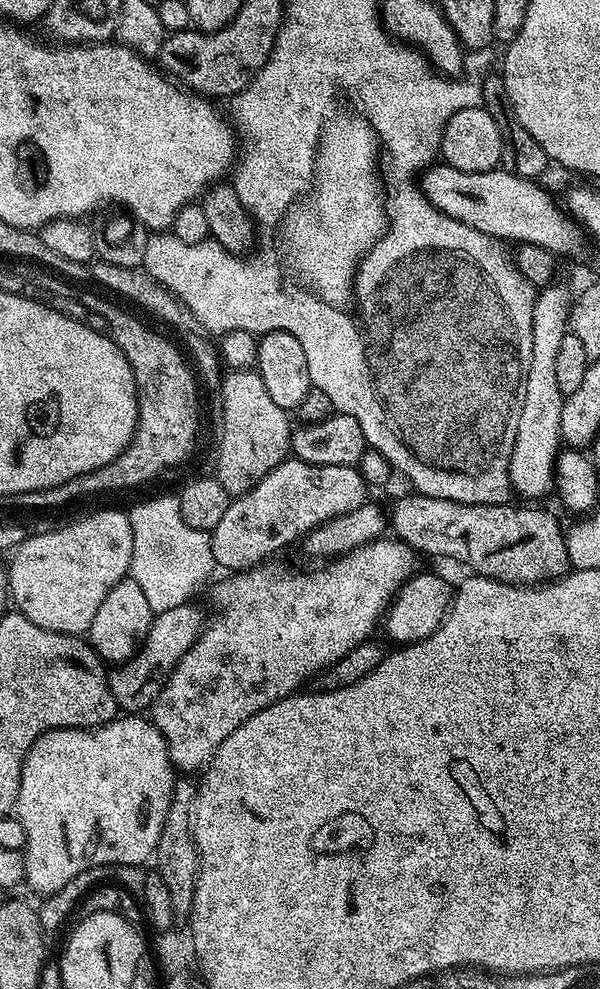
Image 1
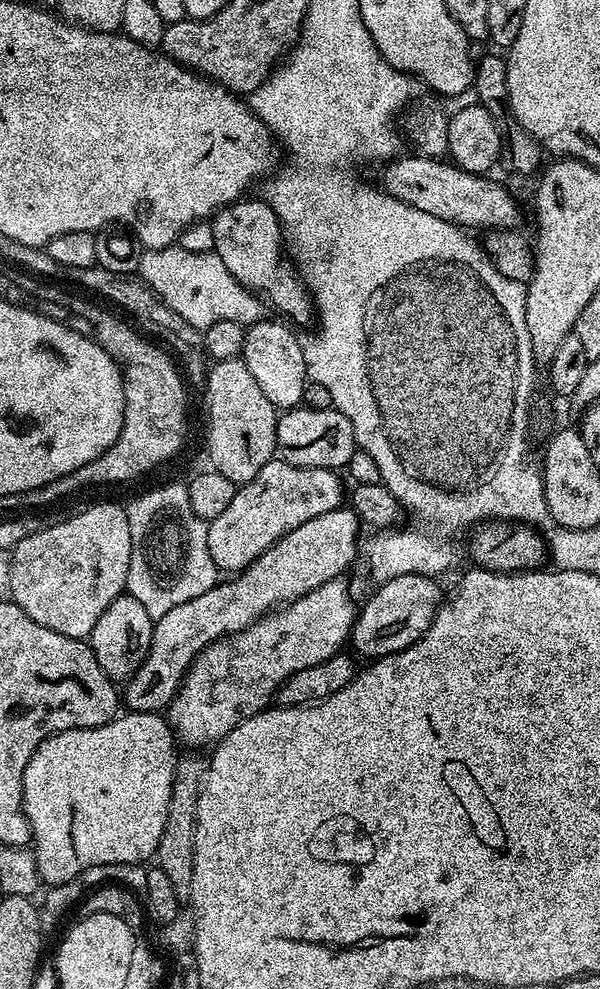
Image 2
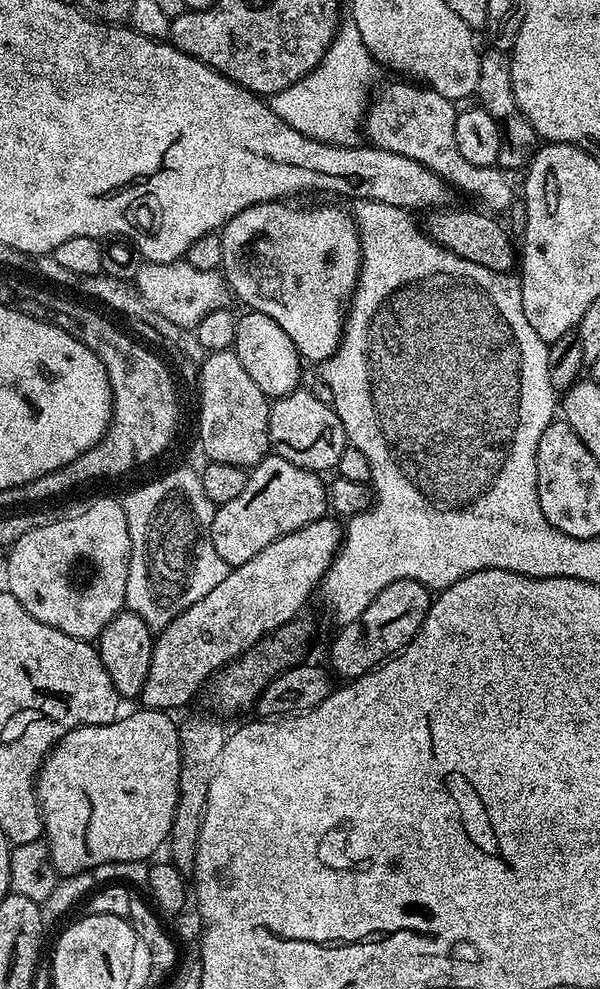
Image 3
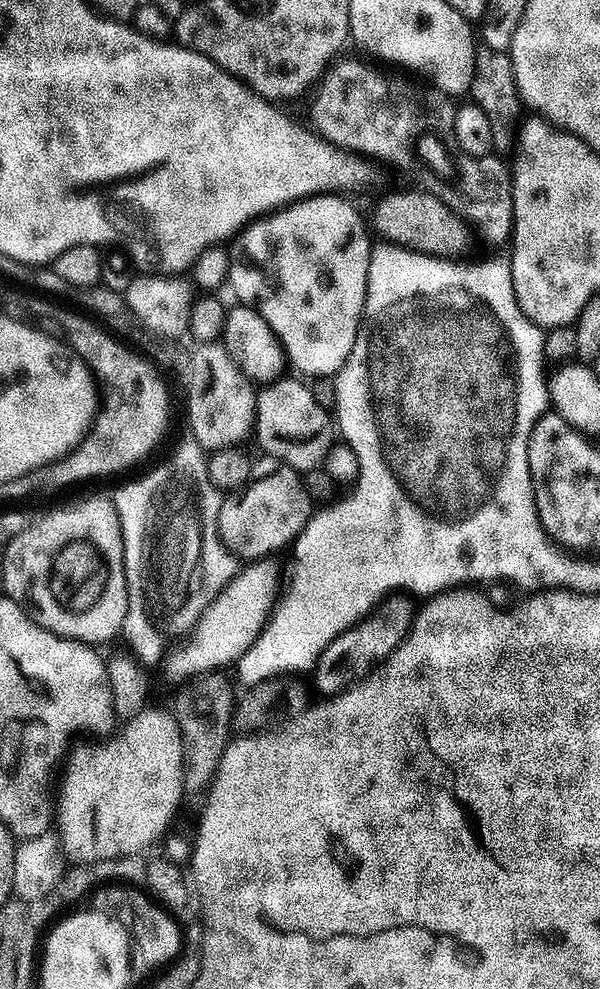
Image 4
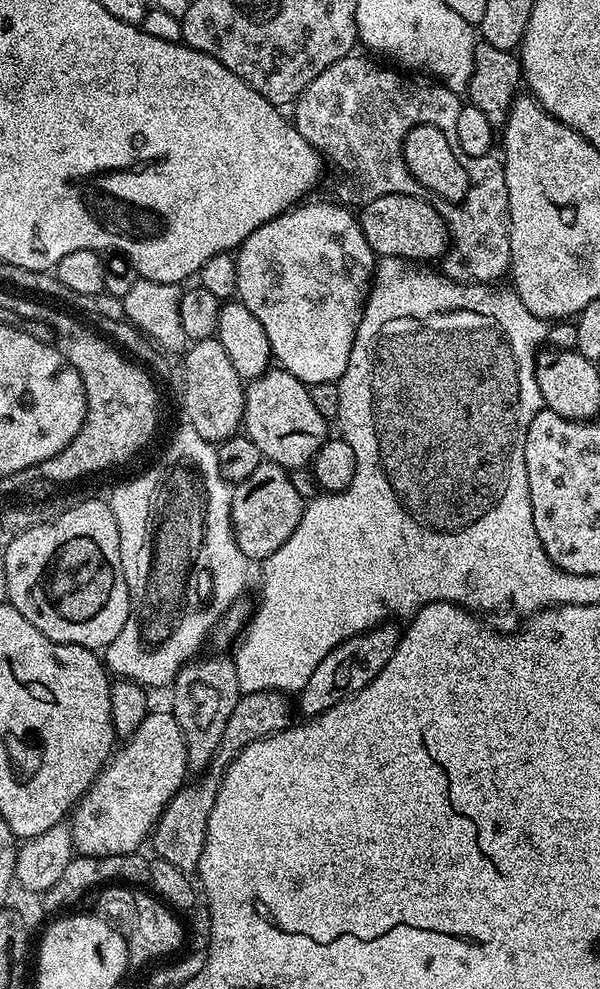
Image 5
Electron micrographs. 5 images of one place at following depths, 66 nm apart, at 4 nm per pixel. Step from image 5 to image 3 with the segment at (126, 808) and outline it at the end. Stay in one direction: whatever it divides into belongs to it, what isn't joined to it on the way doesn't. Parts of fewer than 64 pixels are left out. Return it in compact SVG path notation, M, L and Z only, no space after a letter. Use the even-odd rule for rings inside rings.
M144 708L108 724L87 724L66 733L44 758L34 791L44 818L48 853L61 877L110 862L147 861L165 847L178 802L180 730L167 711Z

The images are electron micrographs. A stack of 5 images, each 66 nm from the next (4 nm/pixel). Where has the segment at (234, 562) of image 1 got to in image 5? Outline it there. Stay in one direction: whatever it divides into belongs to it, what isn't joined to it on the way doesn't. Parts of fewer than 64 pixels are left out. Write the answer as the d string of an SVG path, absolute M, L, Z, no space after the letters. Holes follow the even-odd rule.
M261 462L258 470L250 474L250 478L246 478L232 489L232 534L238 549L242 550L242 554L249 562L263 562L268 556L274 554L290 538L290 534L294 534L302 518L306 501L298 494L298 490L294 490L294 482L290 482L288 474L289 469L282 467L281 464Z

